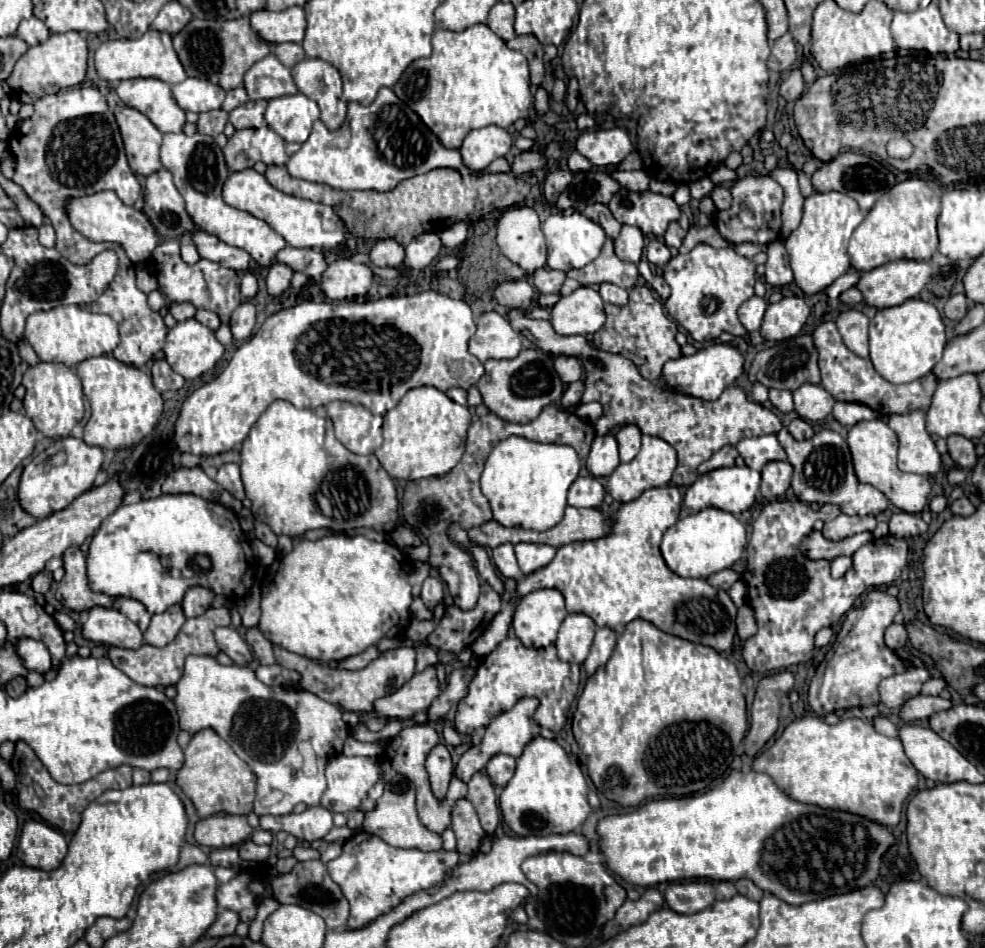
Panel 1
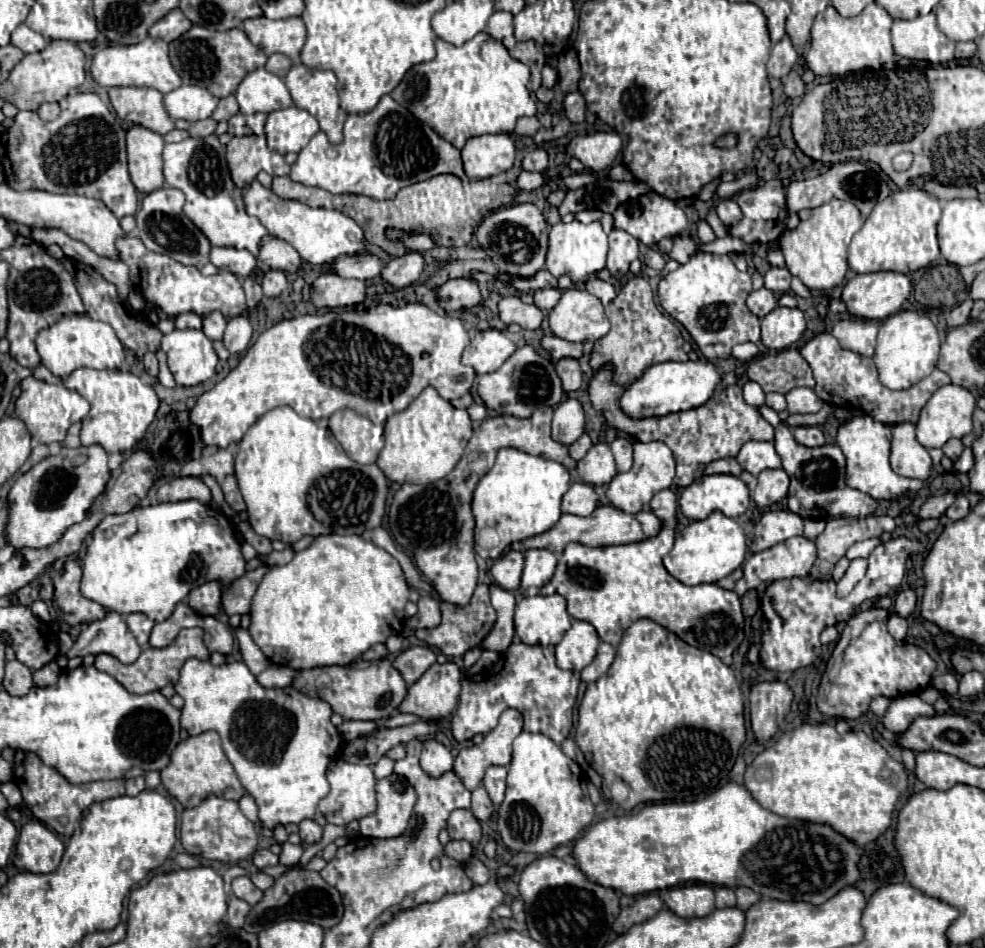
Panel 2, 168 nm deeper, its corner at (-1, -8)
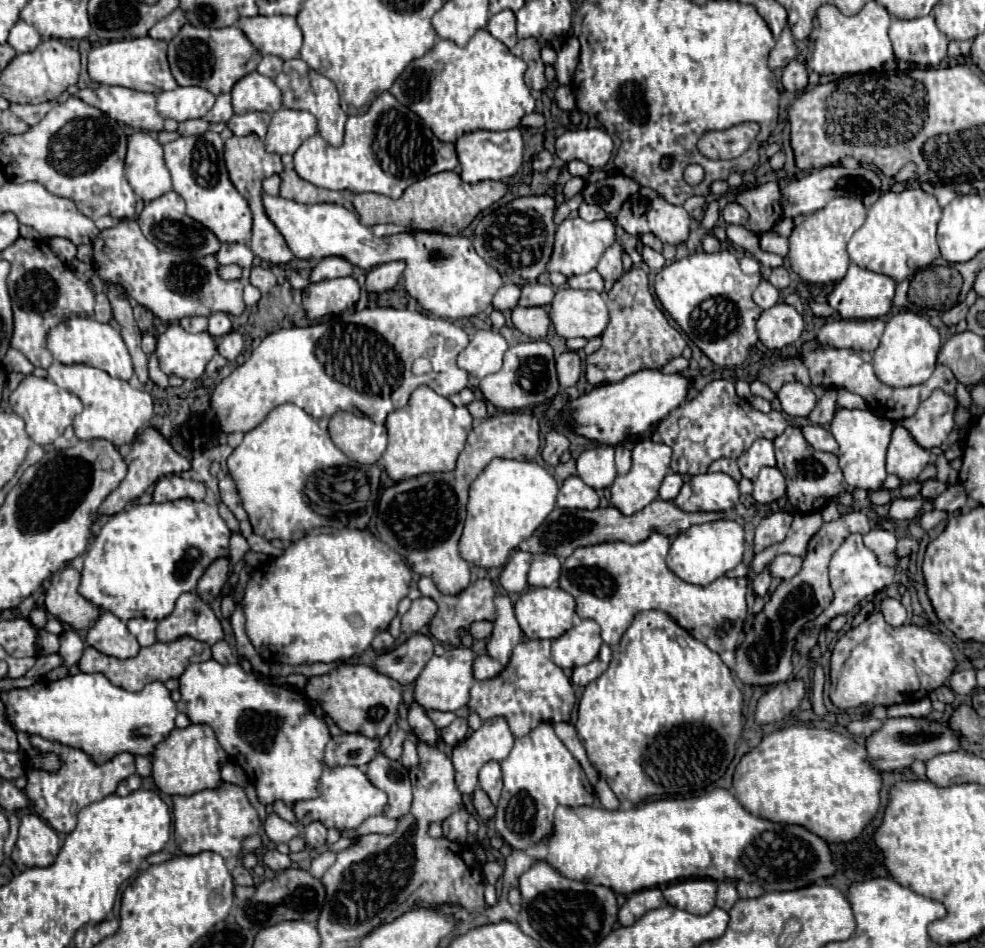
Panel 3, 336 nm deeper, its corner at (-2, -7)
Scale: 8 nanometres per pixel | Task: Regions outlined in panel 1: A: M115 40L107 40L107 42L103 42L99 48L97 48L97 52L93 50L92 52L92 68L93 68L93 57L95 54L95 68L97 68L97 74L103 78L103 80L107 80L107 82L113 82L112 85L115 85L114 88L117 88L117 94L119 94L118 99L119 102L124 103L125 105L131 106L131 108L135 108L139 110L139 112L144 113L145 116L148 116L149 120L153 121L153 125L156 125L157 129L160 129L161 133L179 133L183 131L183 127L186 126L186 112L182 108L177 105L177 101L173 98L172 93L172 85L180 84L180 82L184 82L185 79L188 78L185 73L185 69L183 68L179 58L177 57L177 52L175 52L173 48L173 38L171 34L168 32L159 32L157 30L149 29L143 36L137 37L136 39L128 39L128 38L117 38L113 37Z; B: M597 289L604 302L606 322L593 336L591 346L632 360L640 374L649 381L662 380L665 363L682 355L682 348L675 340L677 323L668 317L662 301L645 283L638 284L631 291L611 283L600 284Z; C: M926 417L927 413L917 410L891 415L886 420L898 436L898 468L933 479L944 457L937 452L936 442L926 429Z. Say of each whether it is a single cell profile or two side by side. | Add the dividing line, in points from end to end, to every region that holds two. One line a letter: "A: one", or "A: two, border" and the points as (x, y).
A: two, border (114, 84), (123, 79), (156, 77), (171, 85)
B: two, border (629, 291), (628, 301), (624, 306), (617, 306), (609, 302), (604, 303)
C: one

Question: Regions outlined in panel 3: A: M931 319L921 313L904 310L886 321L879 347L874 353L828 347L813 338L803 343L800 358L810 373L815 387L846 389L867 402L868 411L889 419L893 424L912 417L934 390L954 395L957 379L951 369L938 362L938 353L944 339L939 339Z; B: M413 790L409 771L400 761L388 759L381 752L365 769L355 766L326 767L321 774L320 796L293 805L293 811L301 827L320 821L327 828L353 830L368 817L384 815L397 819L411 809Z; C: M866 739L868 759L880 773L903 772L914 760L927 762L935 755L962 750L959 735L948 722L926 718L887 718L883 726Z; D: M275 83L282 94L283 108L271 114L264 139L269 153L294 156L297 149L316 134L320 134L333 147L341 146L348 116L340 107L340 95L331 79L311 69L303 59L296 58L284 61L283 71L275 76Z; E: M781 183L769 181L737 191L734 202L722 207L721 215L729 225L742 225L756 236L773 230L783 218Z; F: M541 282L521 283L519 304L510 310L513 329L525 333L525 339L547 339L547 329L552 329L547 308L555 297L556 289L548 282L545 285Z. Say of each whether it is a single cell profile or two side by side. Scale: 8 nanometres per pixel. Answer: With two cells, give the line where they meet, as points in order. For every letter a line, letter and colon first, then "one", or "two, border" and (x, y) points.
A: two, border (872, 353), (874, 374), (889, 386), (908, 386), (922, 382), (930, 375), (937, 363)
B: two, border (365, 769), (366, 776), (387, 796), (386, 805), (383, 810), (384, 814)
C: one
D: two, border (283, 108), (295, 108), (310, 112), (316, 118), (318, 133)
E: two, border (734, 202), (736, 201), (748, 215), (744, 226)
F: two, border (518, 305), (542, 306), (546, 308)

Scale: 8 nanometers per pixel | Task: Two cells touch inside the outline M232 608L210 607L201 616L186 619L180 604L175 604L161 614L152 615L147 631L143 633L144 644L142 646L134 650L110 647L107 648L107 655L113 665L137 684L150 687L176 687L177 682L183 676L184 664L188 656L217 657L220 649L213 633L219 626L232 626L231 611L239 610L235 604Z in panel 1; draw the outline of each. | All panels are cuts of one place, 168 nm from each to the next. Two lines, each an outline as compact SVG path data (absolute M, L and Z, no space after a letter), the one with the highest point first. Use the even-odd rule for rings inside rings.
M180 604L152 615L147 631L143 633L144 643L156 647L167 646L178 636L184 622L186 617Z
M233 604L233 609L225 606L214 608L210 607L201 616L195 618L186 619L183 623L183 627L176 636L173 642L167 644L167 646L156 647L150 644L144 643L137 649L131 650L126 648L110 647L107 648L107 655L121 672L129 676L131 680L142 684L142 686L150 687L176 687L177 682L183 676L184 664L186 658L190 655L208 655L217 657L219 654L219 646L215 642L214 630L221 626L232 626L232 614L231 611L238 611L239 608Z

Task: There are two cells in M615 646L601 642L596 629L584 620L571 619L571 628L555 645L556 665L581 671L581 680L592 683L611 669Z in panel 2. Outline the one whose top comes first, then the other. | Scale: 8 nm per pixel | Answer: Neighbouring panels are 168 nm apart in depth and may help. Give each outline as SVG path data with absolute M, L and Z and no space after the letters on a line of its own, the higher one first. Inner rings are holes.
M571 619L571 628L555 645L556 665L564 670L582 671L594 660L600 641L592 624Z
M600 641L594 660L581 671L581 680L585 683L592 683L598 680L601 676L604 676L604 674L611 669L615 654L615 646Z

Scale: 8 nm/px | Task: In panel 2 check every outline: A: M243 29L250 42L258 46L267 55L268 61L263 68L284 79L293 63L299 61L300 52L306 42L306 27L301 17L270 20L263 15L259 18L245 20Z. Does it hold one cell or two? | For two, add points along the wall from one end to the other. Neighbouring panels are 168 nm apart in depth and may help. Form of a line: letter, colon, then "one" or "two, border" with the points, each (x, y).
A: two, border (268, 57), (274, 52), (279, 52), (286, 55), (293, 62)

